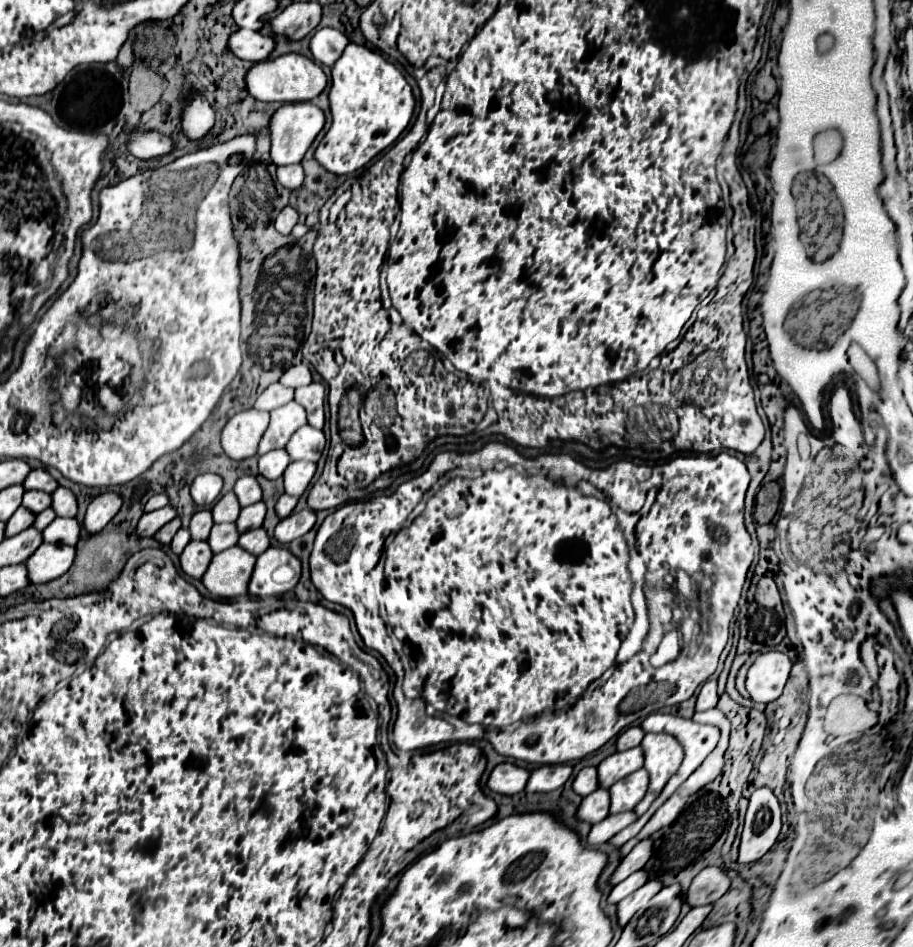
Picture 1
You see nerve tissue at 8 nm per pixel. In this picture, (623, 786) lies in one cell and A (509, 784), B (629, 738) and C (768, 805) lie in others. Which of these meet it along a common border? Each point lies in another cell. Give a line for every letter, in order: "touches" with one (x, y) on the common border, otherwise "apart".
A: apart
B: apart
C: apart

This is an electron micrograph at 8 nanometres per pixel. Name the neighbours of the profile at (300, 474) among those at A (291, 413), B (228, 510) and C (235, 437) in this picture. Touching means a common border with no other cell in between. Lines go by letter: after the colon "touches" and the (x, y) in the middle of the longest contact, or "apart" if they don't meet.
A: apart
B: apart
C: apart

